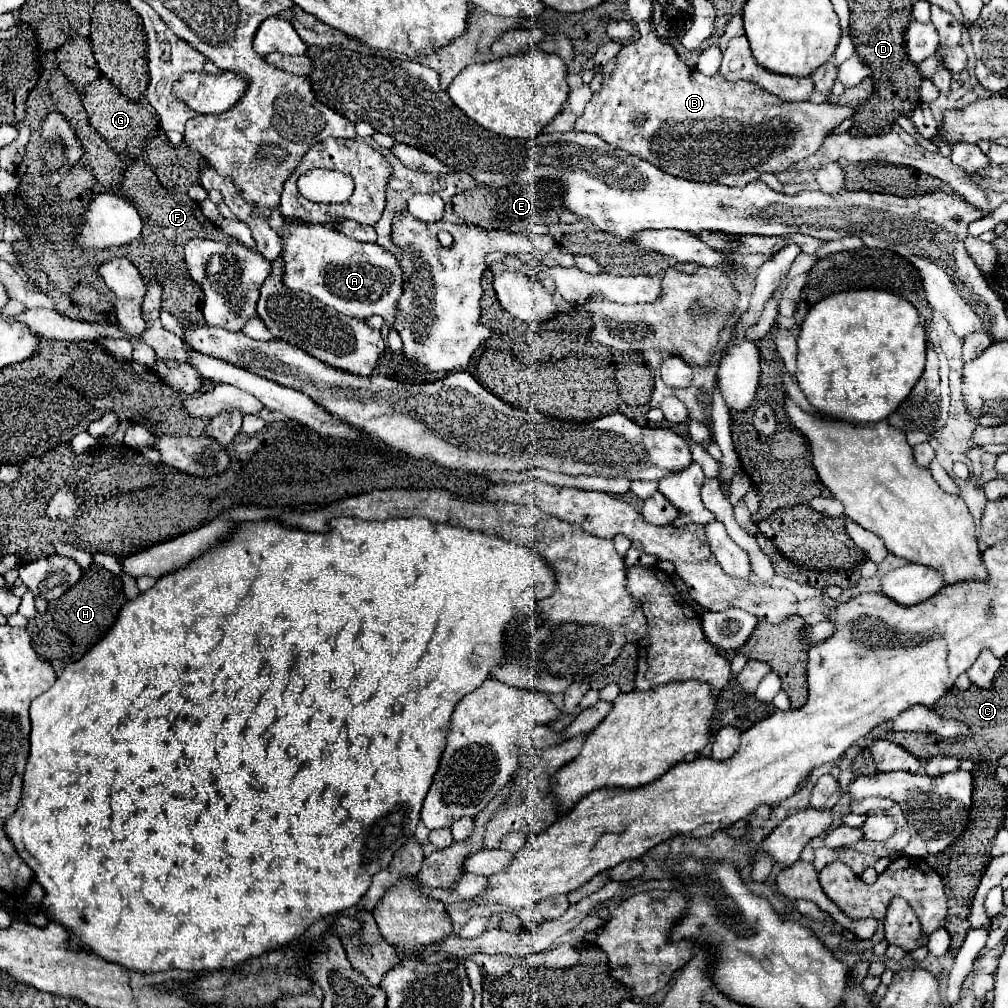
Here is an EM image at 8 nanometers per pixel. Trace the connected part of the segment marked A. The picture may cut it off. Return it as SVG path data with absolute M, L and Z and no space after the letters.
M284 225L288 231L286 237L282 237L284 251L284 285L294 291L304 291L322 301L328 307L334 307L336 311L354 317L360 313L360 319L366 319L366 315L380 315L384 319L384 325L388 331L396 331L396 307L400 301L400 291L404 287L404 277L400 271L398 259L380 247L378 243L360 243L354 239L344 237L336 229L328 229L324 225Z

